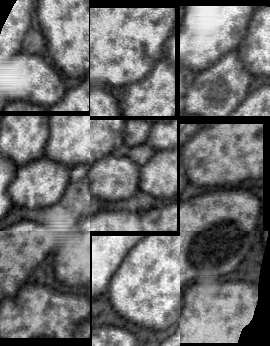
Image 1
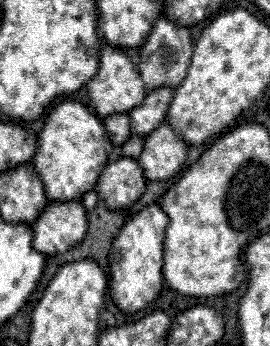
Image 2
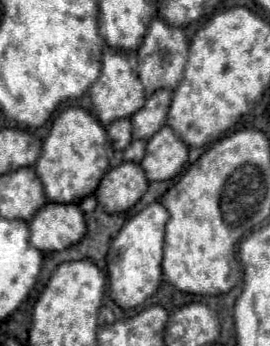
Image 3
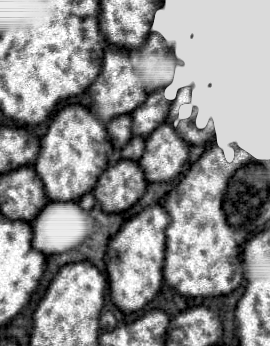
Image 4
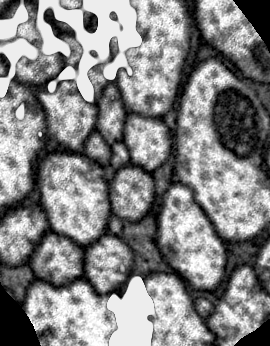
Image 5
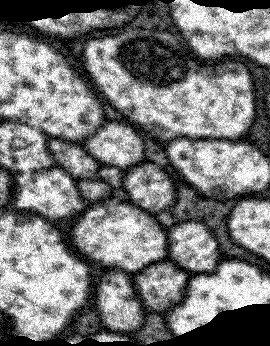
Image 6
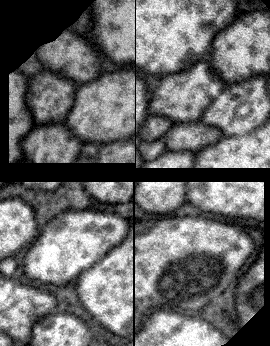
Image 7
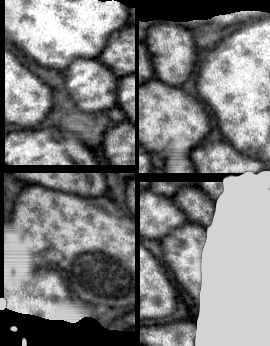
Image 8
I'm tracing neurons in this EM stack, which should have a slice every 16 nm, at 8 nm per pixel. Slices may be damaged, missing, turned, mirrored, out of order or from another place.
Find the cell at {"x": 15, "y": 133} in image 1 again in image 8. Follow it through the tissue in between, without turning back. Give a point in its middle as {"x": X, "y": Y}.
{"x": 127, "y": 51}

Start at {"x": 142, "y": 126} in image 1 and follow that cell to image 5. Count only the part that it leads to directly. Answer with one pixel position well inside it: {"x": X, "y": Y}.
{"x": 97, "y": 148}

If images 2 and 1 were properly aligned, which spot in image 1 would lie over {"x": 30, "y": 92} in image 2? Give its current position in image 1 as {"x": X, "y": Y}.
{"x": 81, "y": 53}

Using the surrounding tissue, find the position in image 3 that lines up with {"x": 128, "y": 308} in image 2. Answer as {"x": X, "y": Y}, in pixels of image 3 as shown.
{"x": 126, "y": 303}

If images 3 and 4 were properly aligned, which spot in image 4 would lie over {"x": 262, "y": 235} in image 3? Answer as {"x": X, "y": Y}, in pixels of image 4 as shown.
{"x": 266, "y": 237}

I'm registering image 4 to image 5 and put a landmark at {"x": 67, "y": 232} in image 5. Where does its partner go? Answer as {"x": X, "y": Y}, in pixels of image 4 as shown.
{"x": 45, "y": 178}

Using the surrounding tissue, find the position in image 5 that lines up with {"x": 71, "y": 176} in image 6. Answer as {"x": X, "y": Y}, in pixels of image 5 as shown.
{"x": 96, "y": 122}

